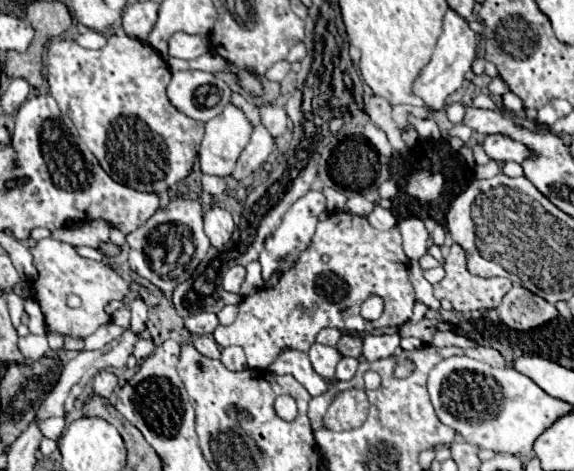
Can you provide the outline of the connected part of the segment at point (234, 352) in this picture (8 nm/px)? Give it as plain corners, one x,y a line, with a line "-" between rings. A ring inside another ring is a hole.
226,347
226,349
222,349
220,361
222,361
230,371
242,371
242,369
248,367
242,347

